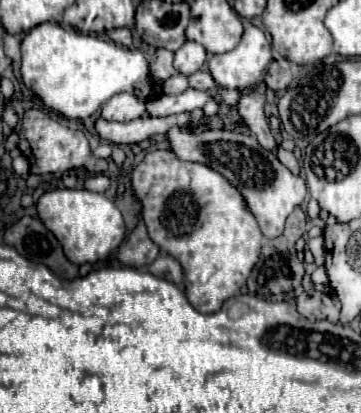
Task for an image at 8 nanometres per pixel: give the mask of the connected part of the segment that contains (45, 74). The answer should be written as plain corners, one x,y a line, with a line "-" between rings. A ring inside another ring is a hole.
43,22
25,32
21,40
21,76
47,108
65,118
85,120
93,116
111,96
131,92
141,100
157,98
159,88
149,82
149,64
141,50
113,46
97,36
63,27
57,22

